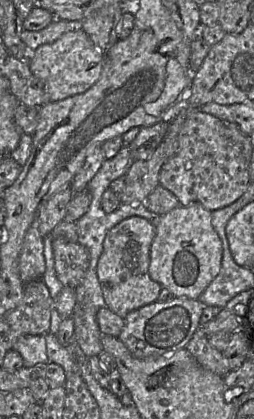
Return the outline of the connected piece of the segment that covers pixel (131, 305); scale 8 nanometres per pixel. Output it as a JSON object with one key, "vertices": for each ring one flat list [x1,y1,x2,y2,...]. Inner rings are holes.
{"vertices":[[139,216,124,219,106,235,97,265,98,280,107,308,124,318,129,312,156,302,162,286,149,276,150,249,155,226]]}

